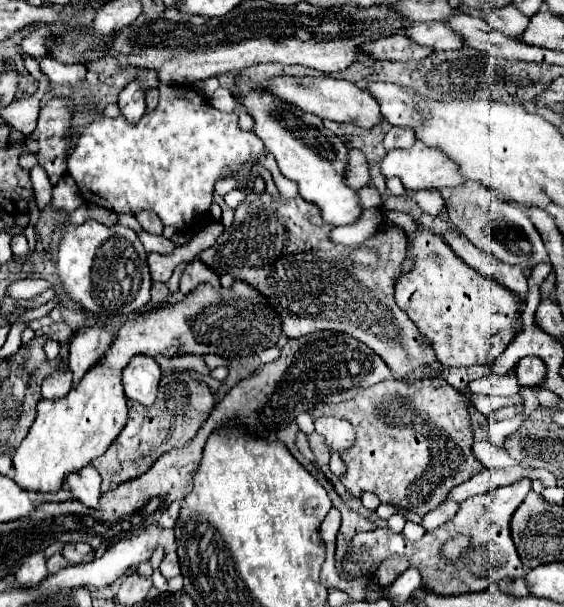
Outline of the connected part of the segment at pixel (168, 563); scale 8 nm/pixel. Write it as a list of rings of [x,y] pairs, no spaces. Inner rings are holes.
[[[173,550],[171,552],[165,552],[165,558],[163,558],[159,570],[161,570],[161,574],[165,578],[173,578],[173,576],[179,574],[179,562],[177,562],[177,554]]]

